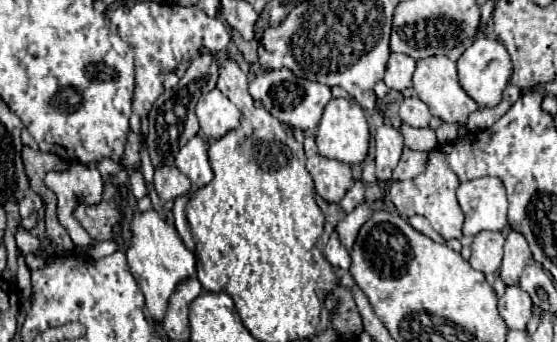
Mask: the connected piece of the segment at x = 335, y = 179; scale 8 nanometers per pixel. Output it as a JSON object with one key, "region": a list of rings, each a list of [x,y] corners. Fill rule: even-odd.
{"region":[[[315,154],[307,158],[307,170],[315,182],[317,194],[327,202],[339,202],[351,188],[351,168],[339,160]]]}

